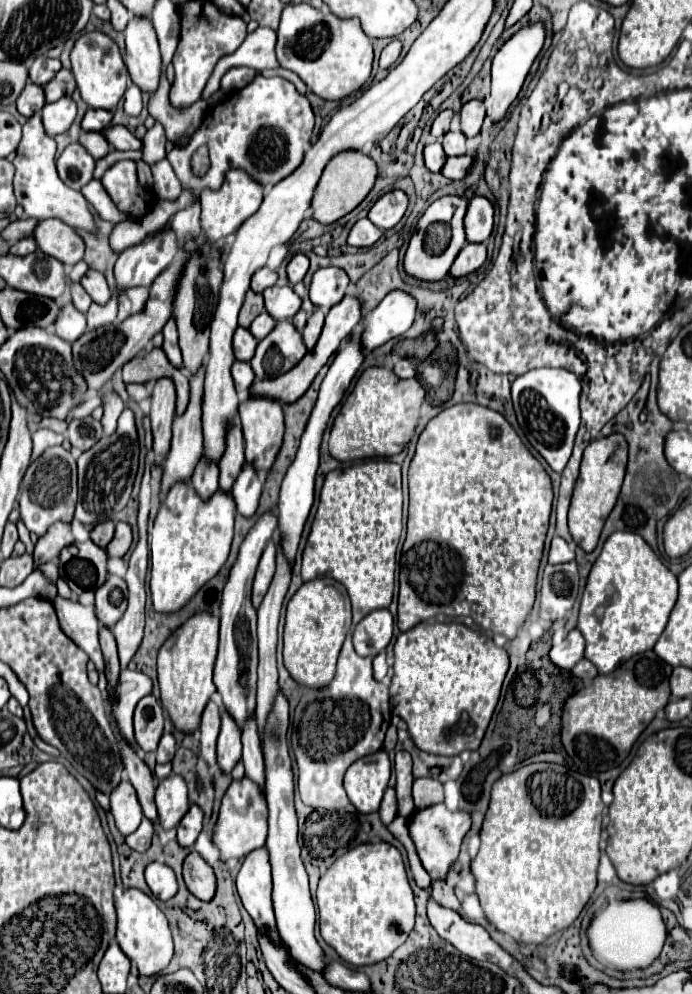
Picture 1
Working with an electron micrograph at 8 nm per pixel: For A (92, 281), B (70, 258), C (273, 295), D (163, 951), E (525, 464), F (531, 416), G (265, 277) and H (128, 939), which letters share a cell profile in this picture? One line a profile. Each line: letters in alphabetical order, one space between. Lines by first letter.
A
B
C
D H
E
F
G

